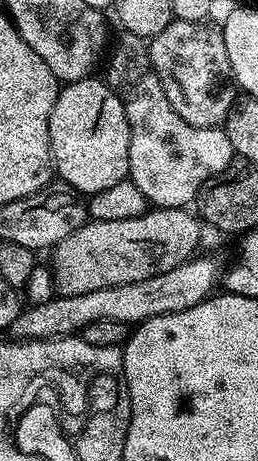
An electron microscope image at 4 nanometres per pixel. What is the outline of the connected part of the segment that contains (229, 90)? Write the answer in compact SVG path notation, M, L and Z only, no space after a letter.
M173 20L163 34L148 41L155 74L167 94L167 102L196 128L220 128L239 96L237 81L233 79L231 58L227 58L227 42L220 27L208 28L208 23Z

